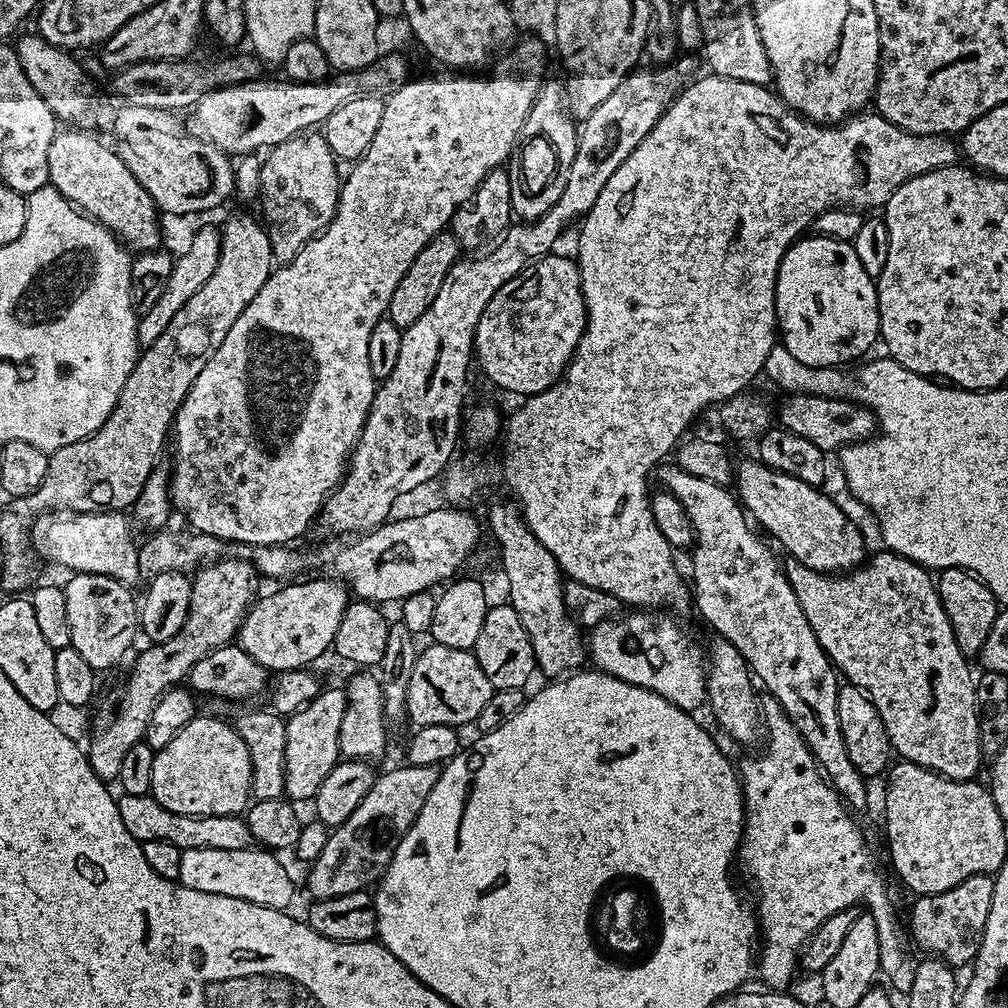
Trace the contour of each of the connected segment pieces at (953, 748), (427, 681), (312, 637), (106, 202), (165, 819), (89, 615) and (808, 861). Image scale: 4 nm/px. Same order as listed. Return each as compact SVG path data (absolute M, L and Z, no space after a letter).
M880 550L877 556L869 555L859 568L849 571L847 574L819 572L791 558L785 559L783 566L786 578L790 582L790 590L794 590L794 598L798 598L798 606L802 606L802 610L806 614L806 622L810 622L810 630L814 630L822 650L843 675L844 672L848 675L846 677L847 683L863 689L870 698L870 702L874 702L878 714L882 714L882 726L886 726L886 734L892 744L893 753L900 760L909 760L912 764L928 768L931 772L937 772L939 776L945 776L947 780L976 780L978 776L976 771L980 768L980 762L982 763L979 746L979 718L975 696L976 681L974 673L972 674L971 670L968 669L969 657L962 654L962 650L954 638L950 618L946 618L946 610L940 601L933 573L920 564L914 563L913 560L908 560L896 552L887 550Z
M429 643L429 648L417 655L414 670L410 673L410 686L406 694L406 716L416 726L450 726L459 729L460 724L471 725L482 711L482 705L490 699L493 686L490 678L482 674L475 655L466 648L451 648Z
M301 579L299 582L288 582L277 587L280 589L270 593L269 596L261 595L249 608L248 613L244 616L244 621L240 624L238 647L246 650L246 654L250 654L250 658L254 658L254 662L258 662L272 674L312 666L312 663L324 651L329 651L332 648L332 643L338 632L338 625L342 622L342 614L350 603L349 589L339 579L327 579Z
M59 129L54 140L50 142L47 174L52 188L57 189L73 205L81 208L85 215L107 226L131 251L143 254L157 251L161 247L162 234L158 222L160 212L156 203L150 198L150 194L146 193L145 187L126 168L126 164L118 158L115 149L105 141L103 143L80 130Z
M123 794L117 799L118 815L122 817L122 826L141 842L171 842L181 850L242 850L249 847L250 835L243 815L226 814L174 814L166 810L151 794Z
M77 572L67 578L68 584L65 583L63 589L66 594L66 615L70 621L71 646L78 650L95 670L114 667L127 654L132 639L138 636L138 600L135 595L132 597L133 589L106 574Z
M768 698L762 704L762 719L766 729L766 739L757 756L752 756L744 765L739 765L738 775L744 790L744 836L740 839L738 864L744 867L746 875L756 887L756 896L760 899L758 908L758 932L762 943L758 948L758 976L765 980L772 990L784 990L789 987L792 975L798 972L798 957L805 944L826 918L839 912L849 911L859 900L872 904L870 911L878 926L880 943L880 967L883 975L888 975L887 983L907 994L914 986L915 959L908 957L908 948L904 945L906 932L900 929L896 916L892 913L892 900L884 893L884 884L876 877L872 869L872 860L868 857L868 844L860 833L860 828L851 820L850 809L840 795L833 790L825 775L816 763L814 754L806 746L802 734L790 722L777 700Z

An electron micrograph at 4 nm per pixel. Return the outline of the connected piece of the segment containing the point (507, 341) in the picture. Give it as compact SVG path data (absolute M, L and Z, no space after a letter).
M556 255L539 256L517 276L510 278L510 282L506 282L506 286L502 286L494 298L490 298L476 327L475 363L480 363L480 368L488 375L490 383L497 384L508 392L517 392L520 398L537 396L564 375L588 321L584 296L580 293L579 263L571 255Z

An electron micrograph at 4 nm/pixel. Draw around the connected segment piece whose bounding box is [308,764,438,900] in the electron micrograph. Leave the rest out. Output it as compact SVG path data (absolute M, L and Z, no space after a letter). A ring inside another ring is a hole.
M408 764L404 768L392 768L389 772L381 771L376 777L376 781L370 786L366 798L358 802L354 814L346 818L336 828L328 833L328 841L322 849L322 854L311 861L308 872L308 892L312 900L325 900L326 898L338 898L342 894L354 894L371 889L373 885L383 876L384 871L390 866L394 858L394 850L398 842L410 830L410 826L418 818L430 790L434 790L436 777L438 775L436 768L430 766L414 766Z

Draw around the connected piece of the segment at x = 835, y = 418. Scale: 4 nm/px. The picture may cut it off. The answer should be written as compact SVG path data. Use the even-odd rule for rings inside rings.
M793 393L778 406L779 425L818 446L823 452L836 452L848 444L867 439L877 427L876 417L867 407L849 400L830 399L808 393Z

